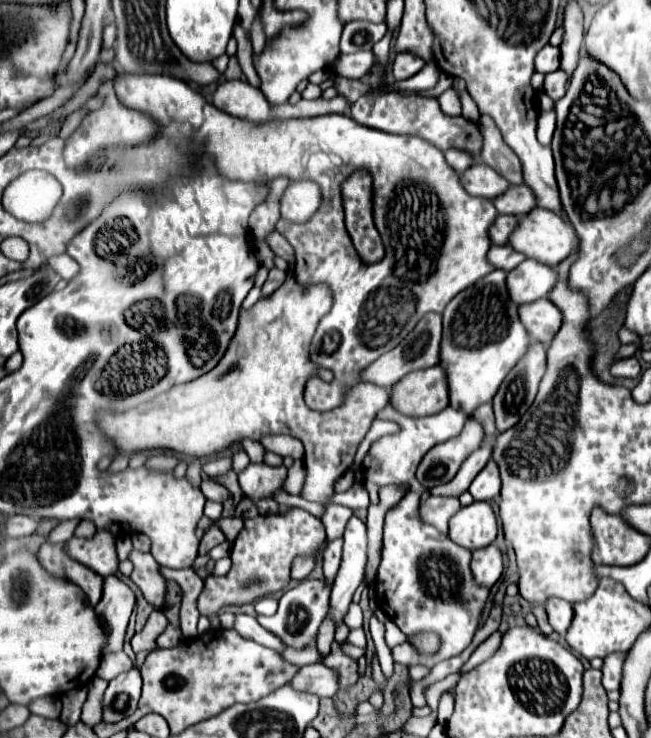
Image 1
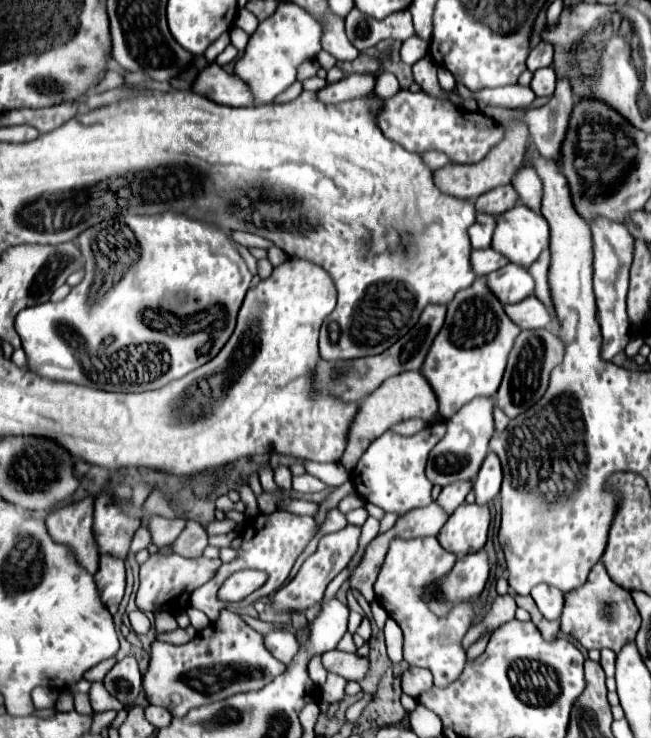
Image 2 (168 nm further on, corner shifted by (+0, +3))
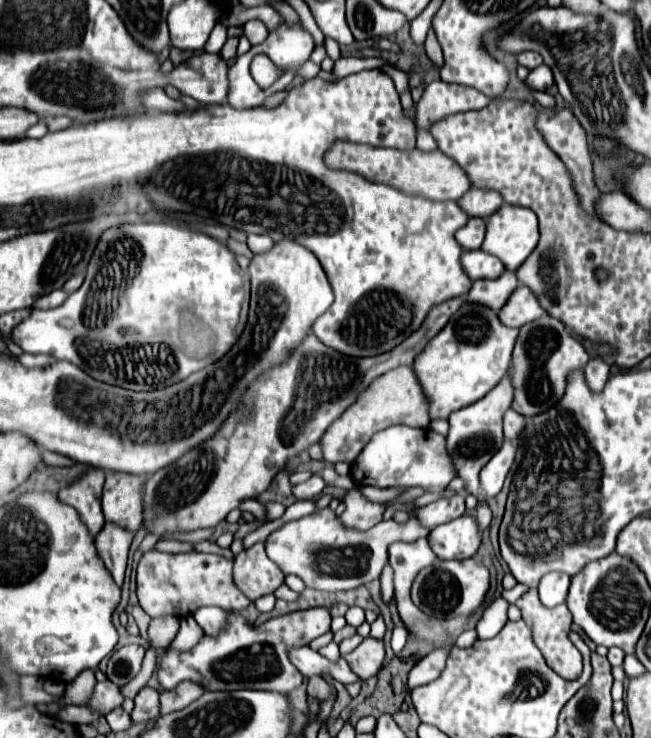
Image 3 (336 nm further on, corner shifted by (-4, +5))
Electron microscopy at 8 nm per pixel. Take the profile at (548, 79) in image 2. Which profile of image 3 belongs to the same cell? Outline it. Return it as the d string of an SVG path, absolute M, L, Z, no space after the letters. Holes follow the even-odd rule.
M539 65L537 69L533 69L529 73L529 77L525 79L525 85L529 89L535 89L535 91L547 91L551 85L553 85L553 73L547 65Z

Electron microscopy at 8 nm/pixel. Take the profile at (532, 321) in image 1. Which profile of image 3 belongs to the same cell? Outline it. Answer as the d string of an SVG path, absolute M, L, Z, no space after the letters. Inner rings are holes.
M521 285L521 289L517 289L517 293L513 293L513 297L499 311L501 323L517 329L539 319L541 315L545 315L545 309L539 305L533 291L525 285Z

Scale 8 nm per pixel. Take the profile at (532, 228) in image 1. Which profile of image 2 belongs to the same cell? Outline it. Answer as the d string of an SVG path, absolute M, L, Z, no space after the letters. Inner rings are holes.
M523 203L497 215L497 229L493 231L491 247L501 251L509 263L529 267L539 253L549 245L549 225L545 217L533 213Z

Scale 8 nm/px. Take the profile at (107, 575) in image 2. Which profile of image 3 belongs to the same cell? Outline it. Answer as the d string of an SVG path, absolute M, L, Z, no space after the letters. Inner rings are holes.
M105 525L105 529L95 537L97 553L105 565L105 569L115 579L117 587L123 585L125 569L127 569L127 557L131 547L131 533L125 533L125 529L117 529L117 525Z

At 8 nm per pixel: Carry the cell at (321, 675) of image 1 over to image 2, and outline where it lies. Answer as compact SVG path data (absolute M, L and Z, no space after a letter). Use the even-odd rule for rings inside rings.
M333 649L323 655L323 667L327 671L333 671L333 673L345 677L347 681L349 679L361 681L369 671L369 659L359 657L357 653L345 653L345 651Z

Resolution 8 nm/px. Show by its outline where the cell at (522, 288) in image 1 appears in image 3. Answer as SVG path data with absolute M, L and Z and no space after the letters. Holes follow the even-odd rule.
M503 271L501 277L497 279L479 279L479 281L473 281L473 287L467 295L469 301L481 301L481 305L489 305L491 309L501 309L511 293L517 289L519 285L519 279L515 275L515 271Z

